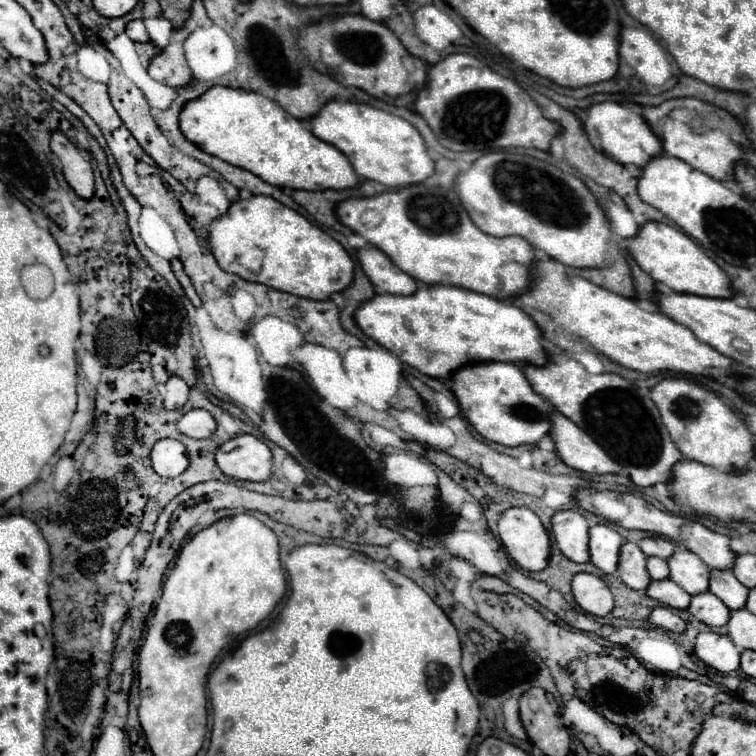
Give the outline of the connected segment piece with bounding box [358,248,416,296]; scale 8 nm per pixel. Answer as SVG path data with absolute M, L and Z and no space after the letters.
M360 248L358 260L376 292L404 294L404 296L416 292L416 280L406 272L402 272L398 266L394 266L390 258L378 248Z

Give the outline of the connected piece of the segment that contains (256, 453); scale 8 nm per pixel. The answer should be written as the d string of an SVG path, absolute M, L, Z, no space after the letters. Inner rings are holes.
M240 434L220 446L216 464L230 478L262 482L272 474L272 452L256 436Z

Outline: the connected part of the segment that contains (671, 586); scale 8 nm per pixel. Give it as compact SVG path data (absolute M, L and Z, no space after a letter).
M670 578L654 580L648 586L646 594L650 598L654 598L654 600L670 606L670 608L678 608L678 610L686 610L690 606L690 600L692 600L692 596L686 590L682 590L676 582L672 582Z

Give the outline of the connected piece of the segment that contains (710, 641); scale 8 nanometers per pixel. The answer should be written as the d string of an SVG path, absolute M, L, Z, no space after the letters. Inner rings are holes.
M716 632L698 634L694 652L704 664L708 664L718 672L728 674L740 668L742 650L738 650L736 644L724 634L716 634Z

